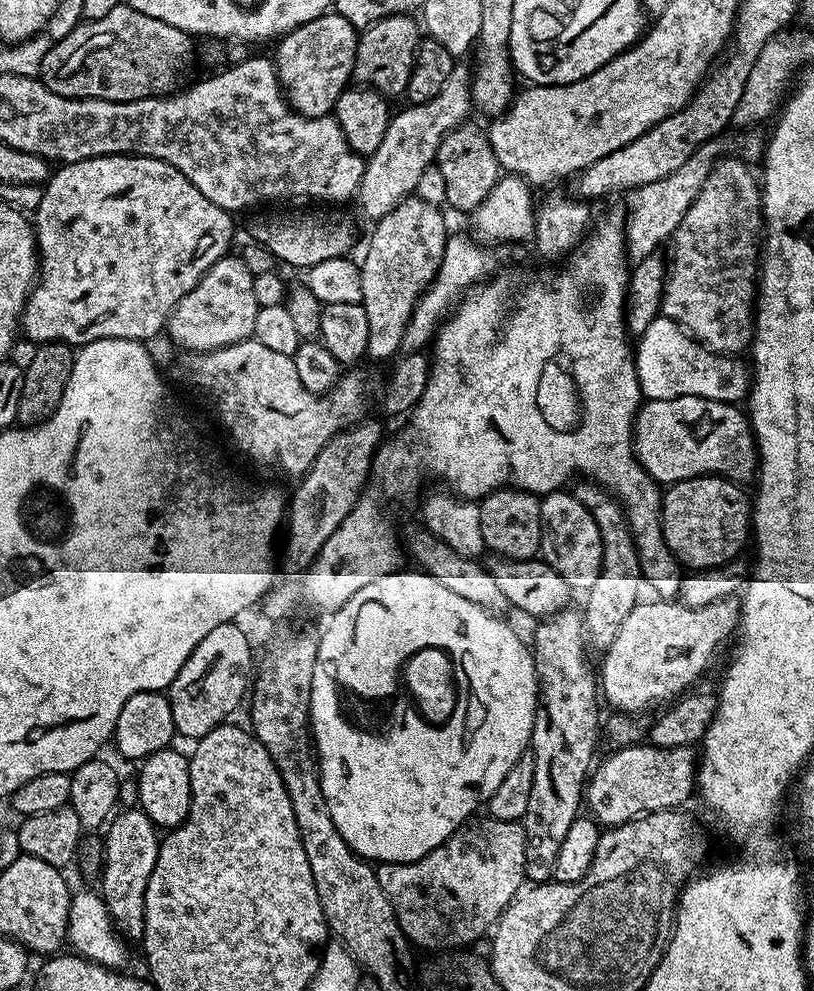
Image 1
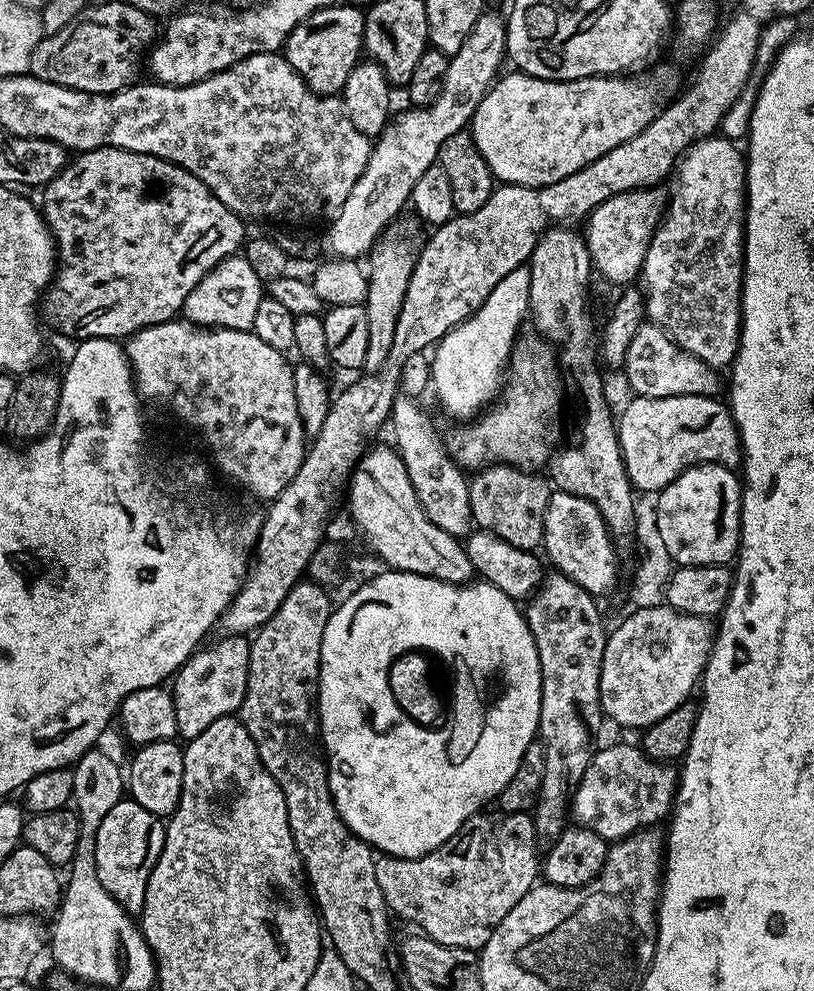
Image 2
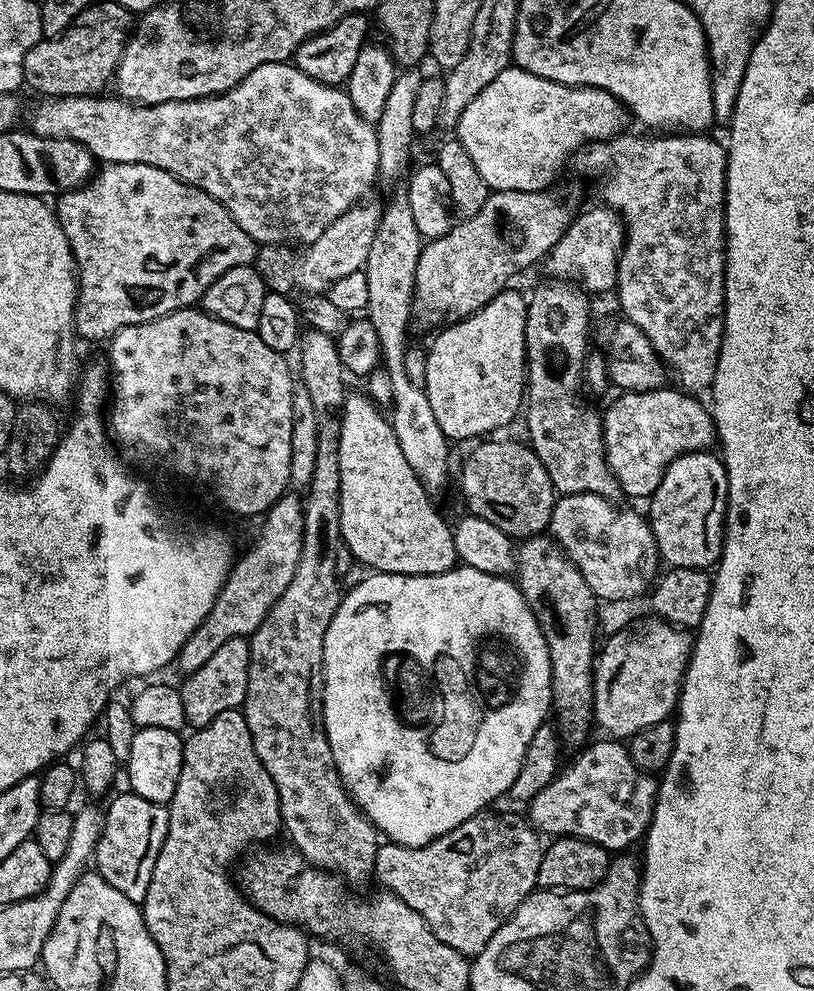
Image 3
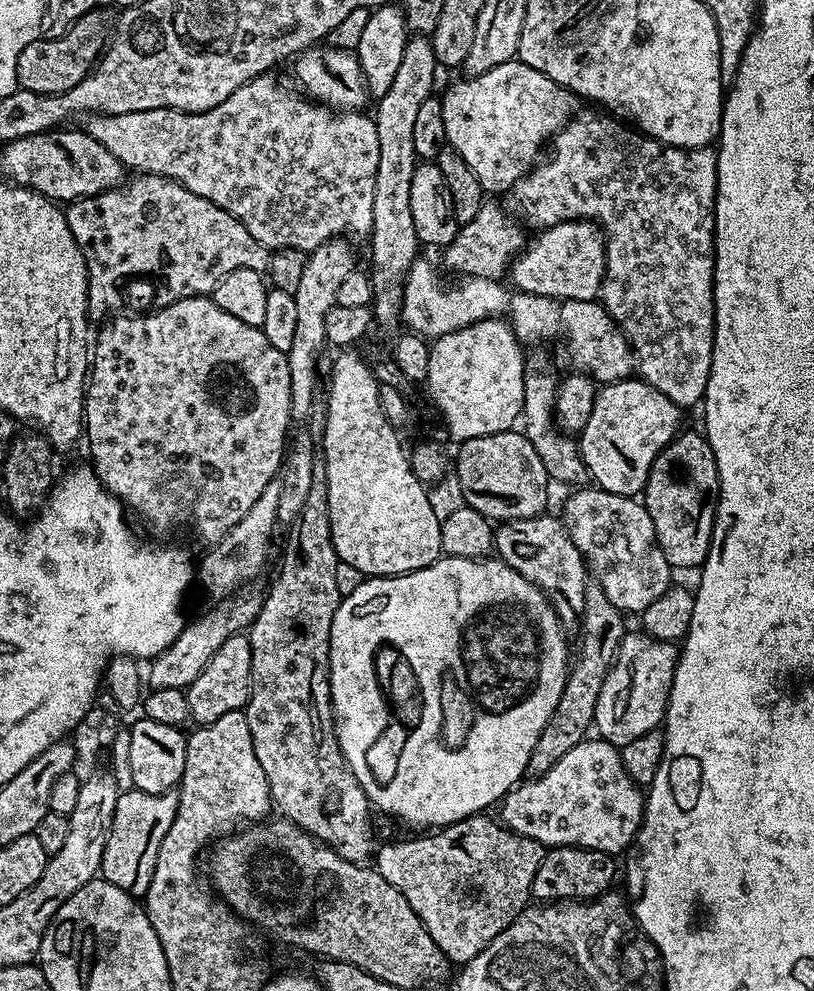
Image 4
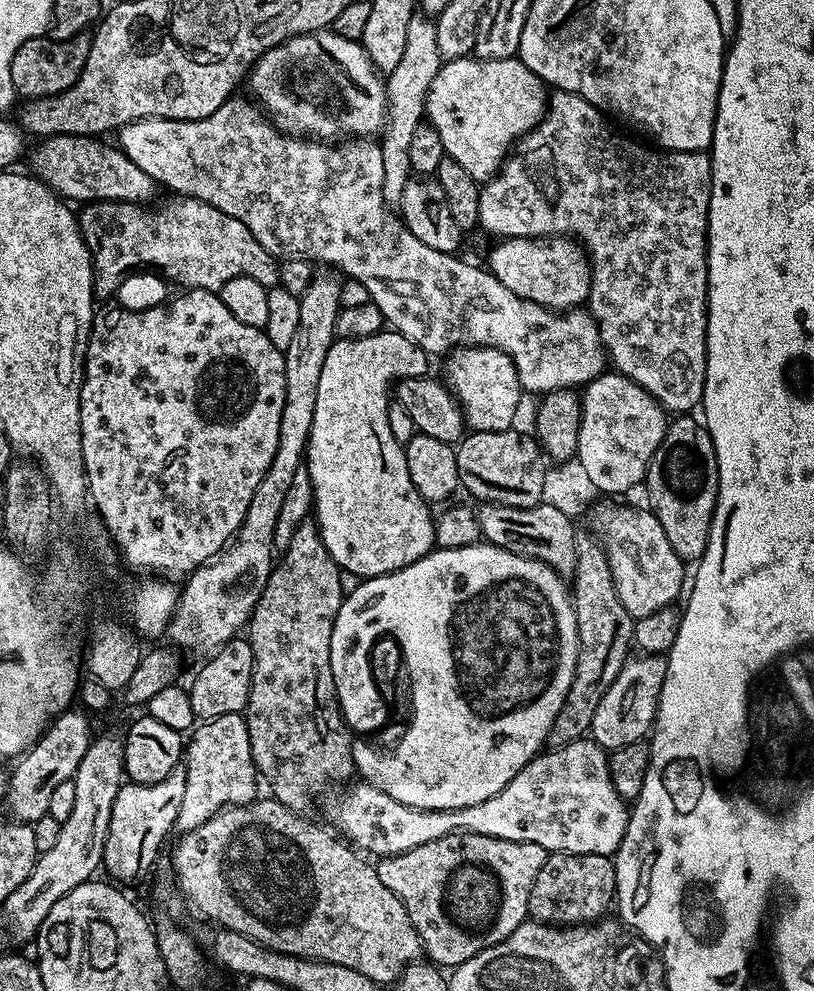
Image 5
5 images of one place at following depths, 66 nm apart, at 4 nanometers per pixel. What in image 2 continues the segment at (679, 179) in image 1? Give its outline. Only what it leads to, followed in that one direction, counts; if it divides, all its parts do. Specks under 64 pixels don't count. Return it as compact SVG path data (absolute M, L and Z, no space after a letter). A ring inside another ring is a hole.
M639 190L618 193L602 202L586 217L582 235L588 245L593 269L601 272L612 284L631 285L640 275L648 242L666 207L666 196L660 190Z

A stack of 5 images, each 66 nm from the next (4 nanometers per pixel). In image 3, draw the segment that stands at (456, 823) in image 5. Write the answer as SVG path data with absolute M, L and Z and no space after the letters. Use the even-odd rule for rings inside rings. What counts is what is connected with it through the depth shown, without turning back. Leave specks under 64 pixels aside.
M603 739L597 744L589 743L573 755L577 756L572 765L569 768L567 765L550 786L527 805L526 819L545 837L577 836L601 844L609 853L620 854L631 849L628 847L635 840L636 843L643 841L656 806L658 780L645 769L634 766L623 743Z

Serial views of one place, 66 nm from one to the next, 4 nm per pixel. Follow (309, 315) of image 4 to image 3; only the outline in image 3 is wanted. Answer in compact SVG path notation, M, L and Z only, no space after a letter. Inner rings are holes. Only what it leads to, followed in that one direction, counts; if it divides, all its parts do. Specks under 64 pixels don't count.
M361 202L356 204L346 214L334 218L325 232L312 244L303 249L298 260L296 282L301 289L305 288L308 294L327 293L338 278L346 274L361 271L370 254L370 246L374 242L374 234L378 230L378 222L382 211L381 205Z

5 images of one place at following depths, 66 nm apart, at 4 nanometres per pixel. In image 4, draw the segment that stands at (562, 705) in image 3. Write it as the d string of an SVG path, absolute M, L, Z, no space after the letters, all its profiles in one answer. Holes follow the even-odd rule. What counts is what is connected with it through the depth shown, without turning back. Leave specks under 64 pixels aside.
M551 514L504 522L495 529L494 548L499 559L518 570L527 580L540 585L544 595L556 609L560 623L565 629L581 623L586 602L586 590L590 583L590 572L584 562L584 555L574 546L570 534L564 528L563 519L556 520Z

